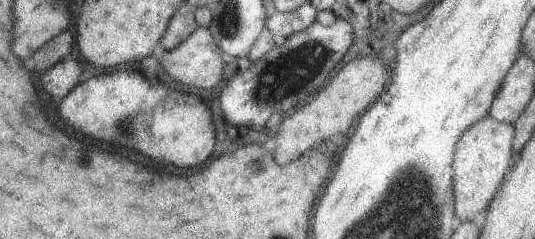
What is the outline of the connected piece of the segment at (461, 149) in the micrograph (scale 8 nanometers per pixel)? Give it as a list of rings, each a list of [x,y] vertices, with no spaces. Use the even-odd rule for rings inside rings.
[[[490,115],[478,119],[458,137],[452,155],[452,201],[454,215],[460,223],[470,223],[476,213],[488,209],[512,165],[512,139],[514,127],[510,123],[500,123]]]

